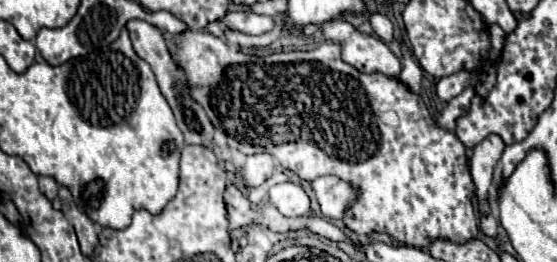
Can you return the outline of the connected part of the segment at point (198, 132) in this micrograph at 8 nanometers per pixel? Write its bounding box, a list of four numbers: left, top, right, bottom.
[125,19,215,147]

